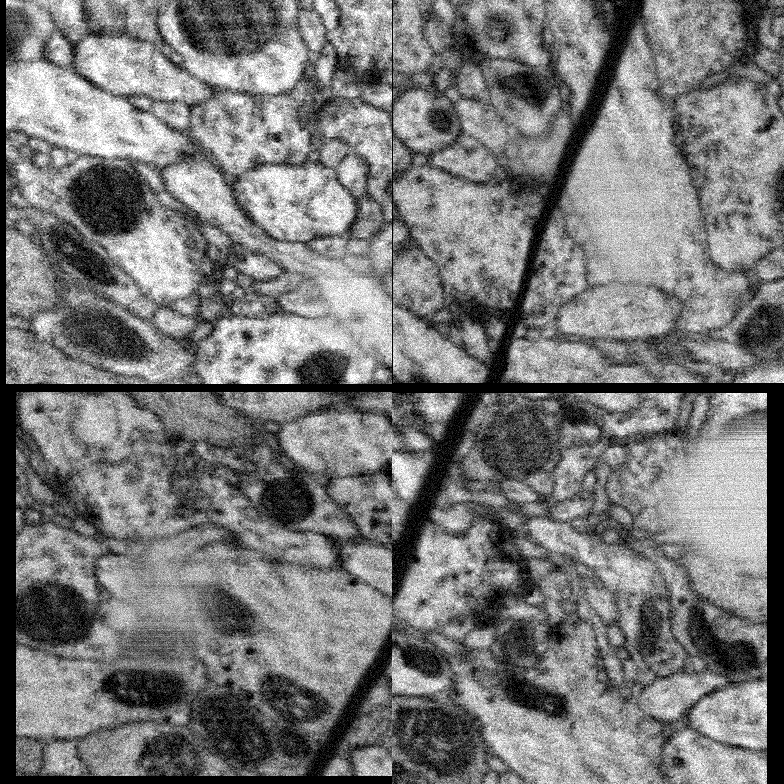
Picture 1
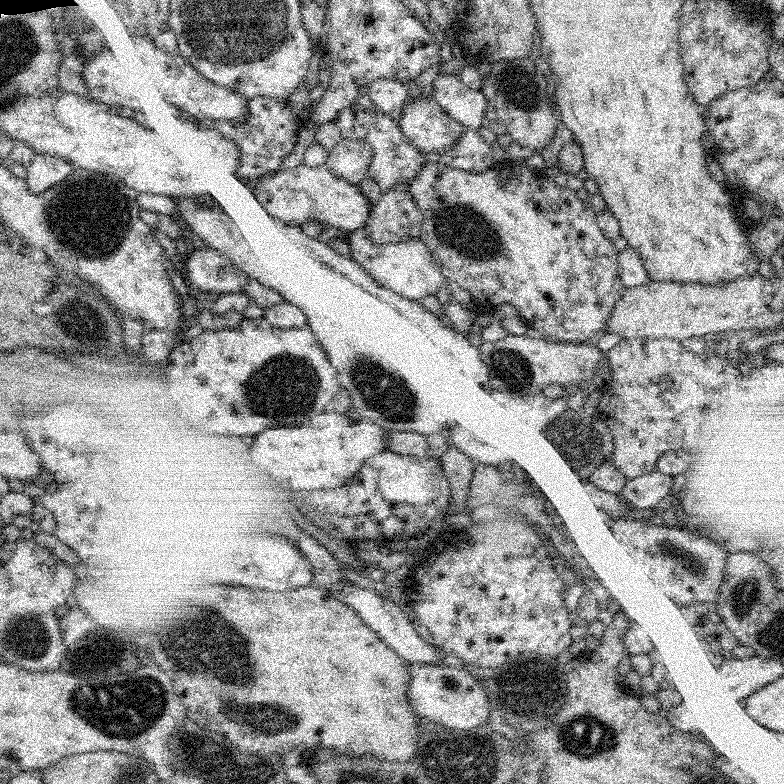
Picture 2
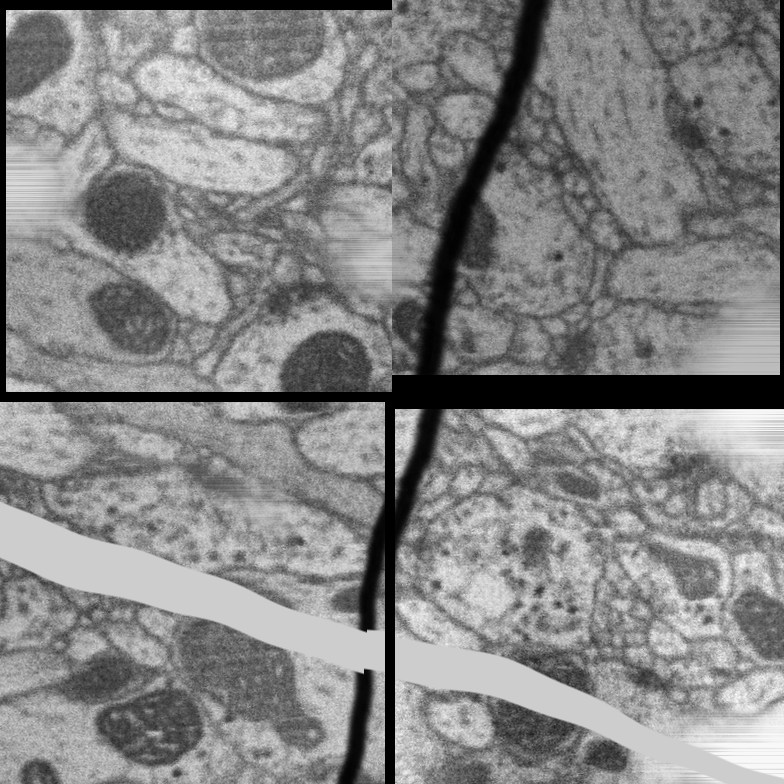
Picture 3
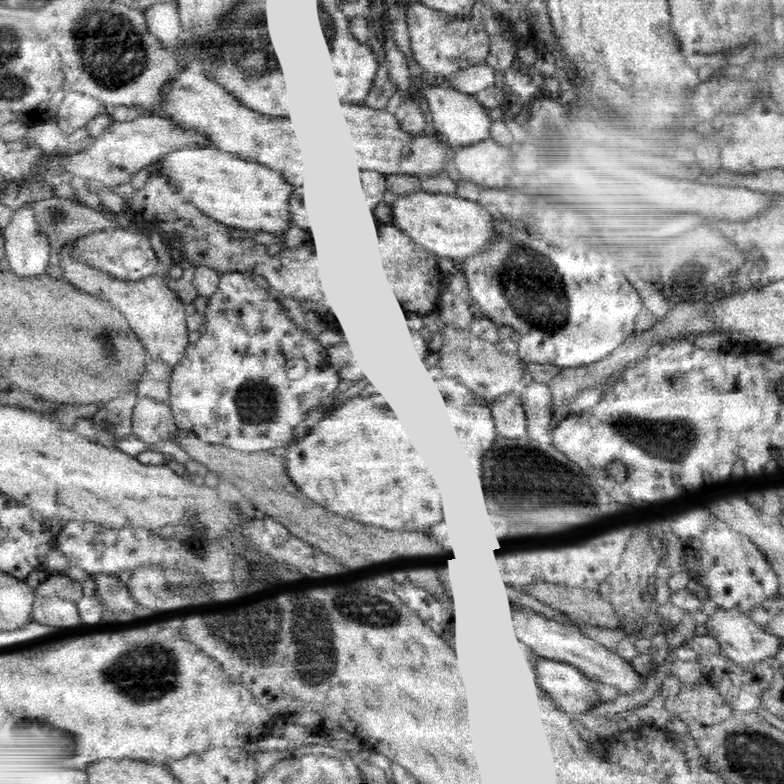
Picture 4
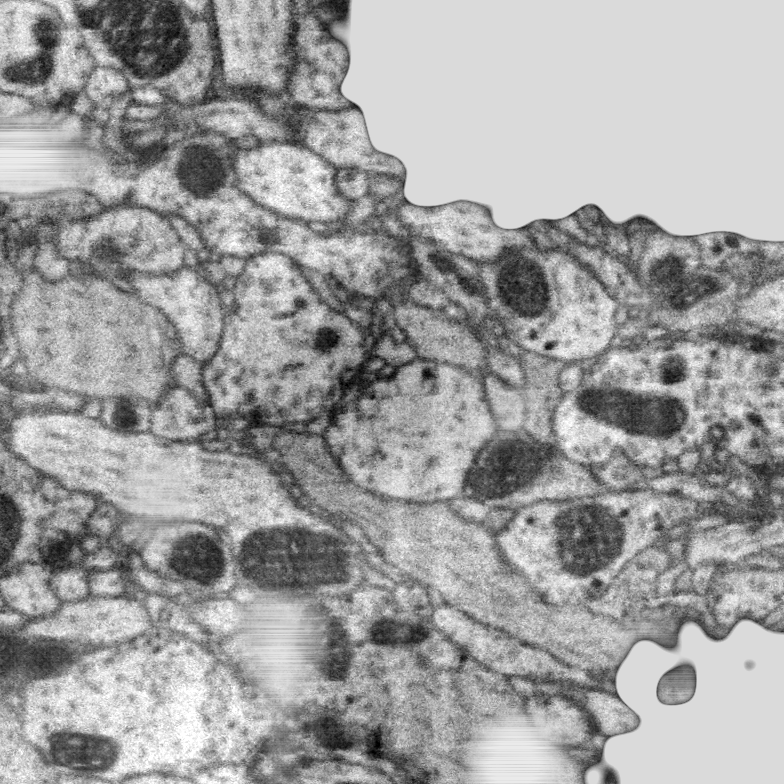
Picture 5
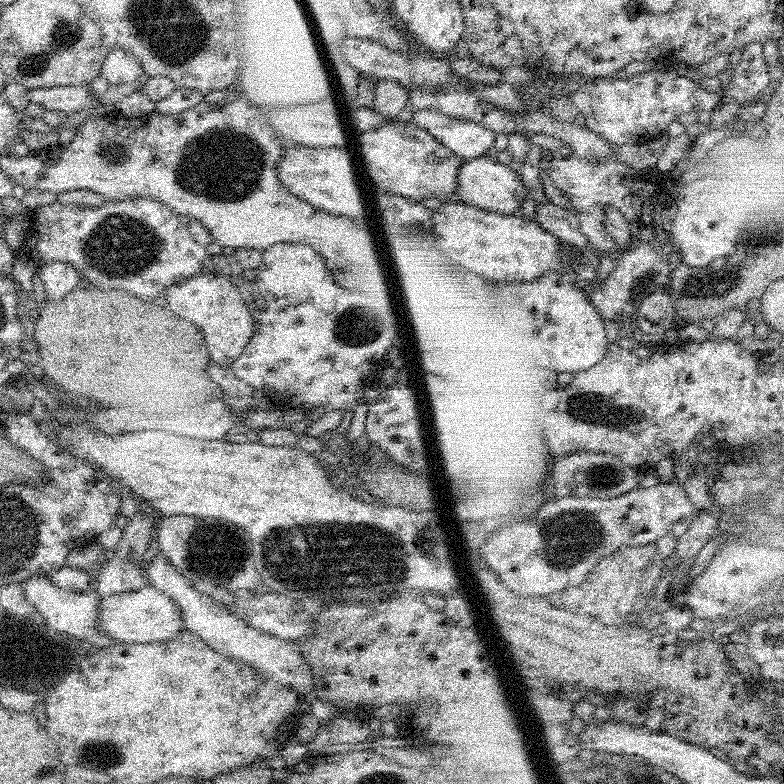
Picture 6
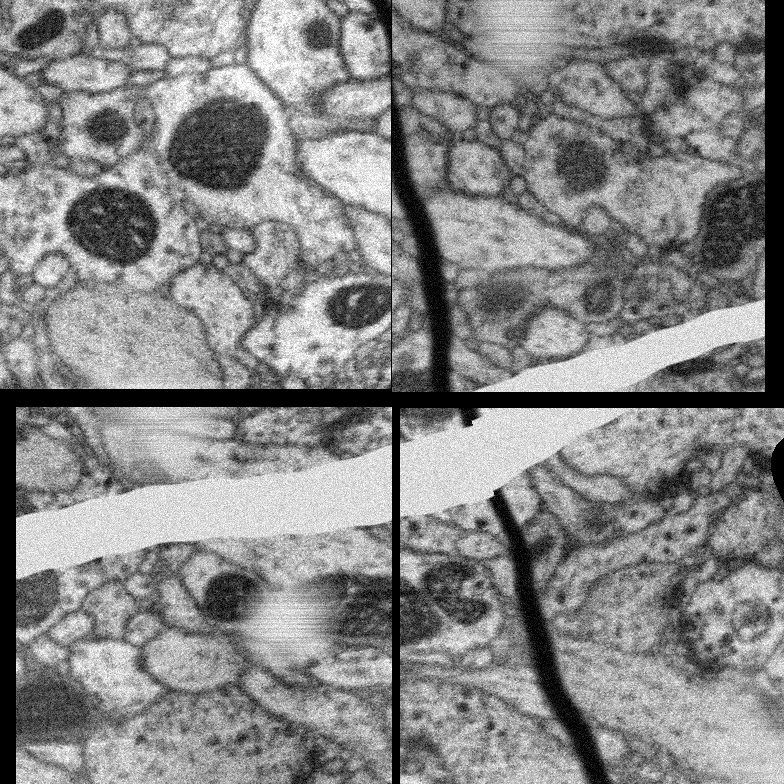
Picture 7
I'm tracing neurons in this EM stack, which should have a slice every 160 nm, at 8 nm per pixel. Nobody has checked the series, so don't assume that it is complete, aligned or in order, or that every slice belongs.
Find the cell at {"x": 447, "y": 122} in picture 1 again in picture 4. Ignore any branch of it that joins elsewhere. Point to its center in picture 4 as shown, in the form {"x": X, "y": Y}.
{"x": 489, "y": 165}

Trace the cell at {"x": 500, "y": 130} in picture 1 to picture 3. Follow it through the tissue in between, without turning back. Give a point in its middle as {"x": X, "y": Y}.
{"x": 475, "y": 61}

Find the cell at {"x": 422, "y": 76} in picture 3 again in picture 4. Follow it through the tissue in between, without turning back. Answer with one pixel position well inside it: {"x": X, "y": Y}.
{"x": 461, "y": 119}

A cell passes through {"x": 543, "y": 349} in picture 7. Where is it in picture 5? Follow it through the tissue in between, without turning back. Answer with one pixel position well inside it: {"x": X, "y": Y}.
{"x": 550, "y": 304}

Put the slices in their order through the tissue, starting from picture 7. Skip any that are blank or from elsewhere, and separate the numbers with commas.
7, 6, 5, 4, 3, 2, 1

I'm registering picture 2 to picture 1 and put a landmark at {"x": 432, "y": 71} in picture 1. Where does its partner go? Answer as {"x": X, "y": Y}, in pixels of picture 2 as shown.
{"x": 420, "y": 66}

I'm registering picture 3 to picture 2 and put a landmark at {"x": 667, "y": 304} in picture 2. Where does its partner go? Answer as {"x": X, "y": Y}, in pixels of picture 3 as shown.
{"x": 641, "y": 275}

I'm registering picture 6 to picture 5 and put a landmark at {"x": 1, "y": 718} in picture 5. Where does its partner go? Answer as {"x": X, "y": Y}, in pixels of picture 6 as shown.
{"x": 7, "y": 716}

